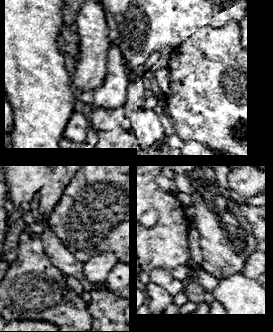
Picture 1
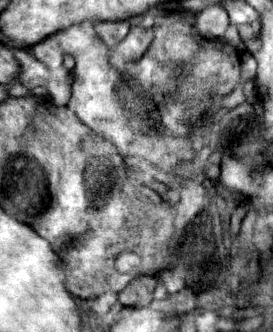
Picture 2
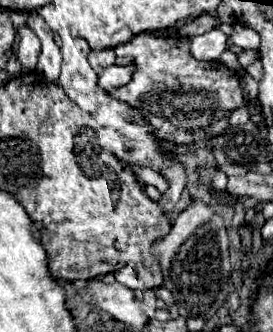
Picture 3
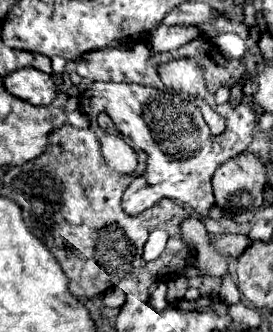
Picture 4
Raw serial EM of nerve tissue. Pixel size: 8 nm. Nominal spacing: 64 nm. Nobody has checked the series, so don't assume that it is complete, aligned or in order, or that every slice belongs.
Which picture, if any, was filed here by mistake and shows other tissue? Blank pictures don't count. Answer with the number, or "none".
1

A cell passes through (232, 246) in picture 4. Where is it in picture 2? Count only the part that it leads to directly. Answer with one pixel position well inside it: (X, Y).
(63, 178)

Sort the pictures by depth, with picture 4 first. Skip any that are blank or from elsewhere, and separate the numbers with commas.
4, 2, 3

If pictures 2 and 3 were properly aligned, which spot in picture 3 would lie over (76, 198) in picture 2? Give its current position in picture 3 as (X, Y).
(68, 175)

